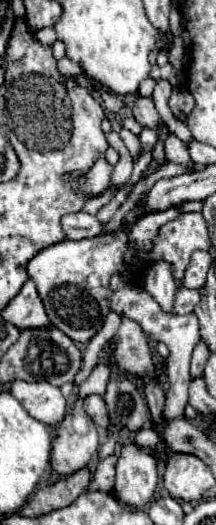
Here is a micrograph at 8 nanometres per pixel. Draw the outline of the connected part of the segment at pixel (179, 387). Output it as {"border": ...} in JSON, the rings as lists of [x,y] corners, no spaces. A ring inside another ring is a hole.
{"border":[[[127,282],[123,290],[115,292],[111,298],[111,310],[115,310],[121,318],[135,320],[153,340],[163,342],[169,346],[169,358],[167,358],[167,376],[169,376],[169,392],[167,392],[167,404],[165,404],[165,418],[177,418],[183,416],[183,408],[187,404],[187,390],[189,390],[189,362],[193,348],[199,342],[199,324],[195,314],[179,316],[179,314],[165,314],[161,306],[157,306],[155,298],[143,290],[137,282]]]}

